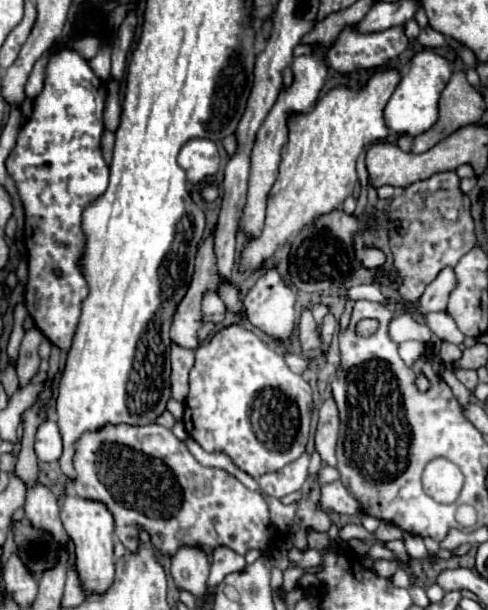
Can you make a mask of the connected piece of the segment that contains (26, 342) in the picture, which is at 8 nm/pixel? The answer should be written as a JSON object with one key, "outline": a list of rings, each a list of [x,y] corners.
{"outline":[[[31,328],[19,348],[19,358],[17,358],[17,378],[19,378],[19,388],[25,388],[33,376],[39,370],[39,356],[37,356],[37,348],[43,340],[43,334],[37,328]]]}

